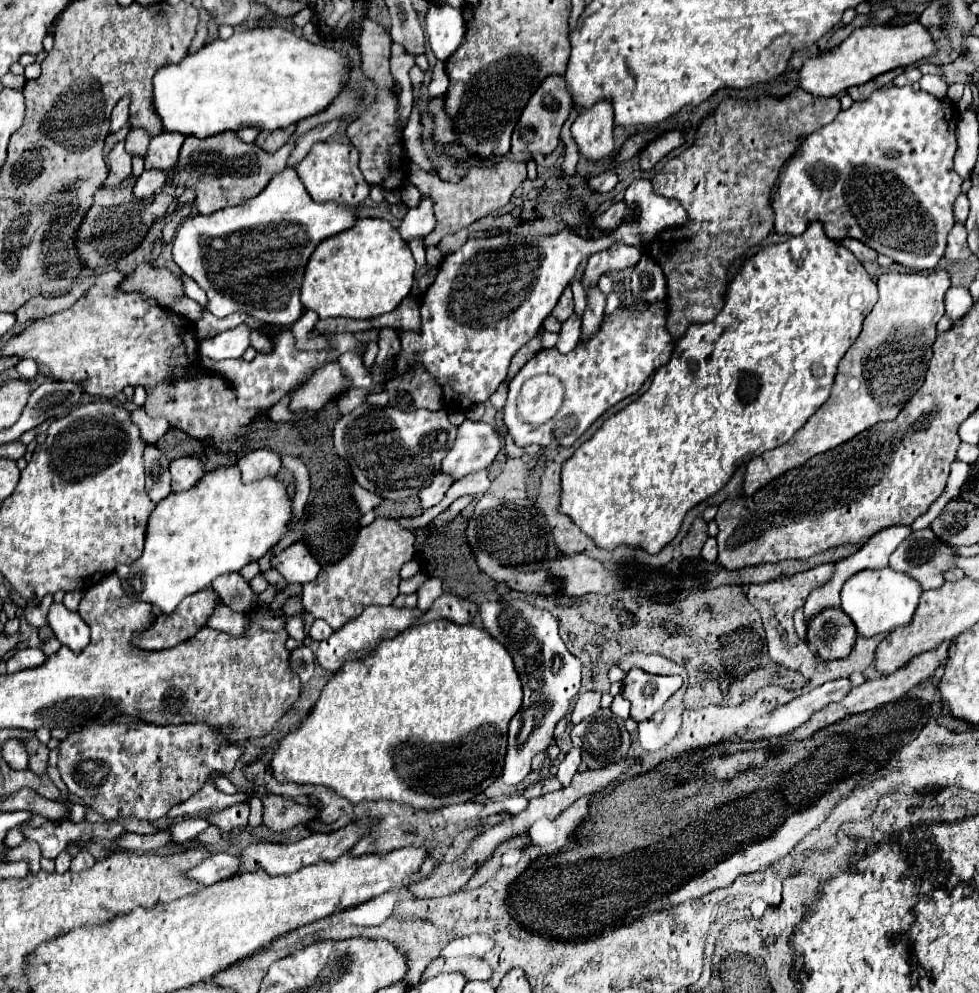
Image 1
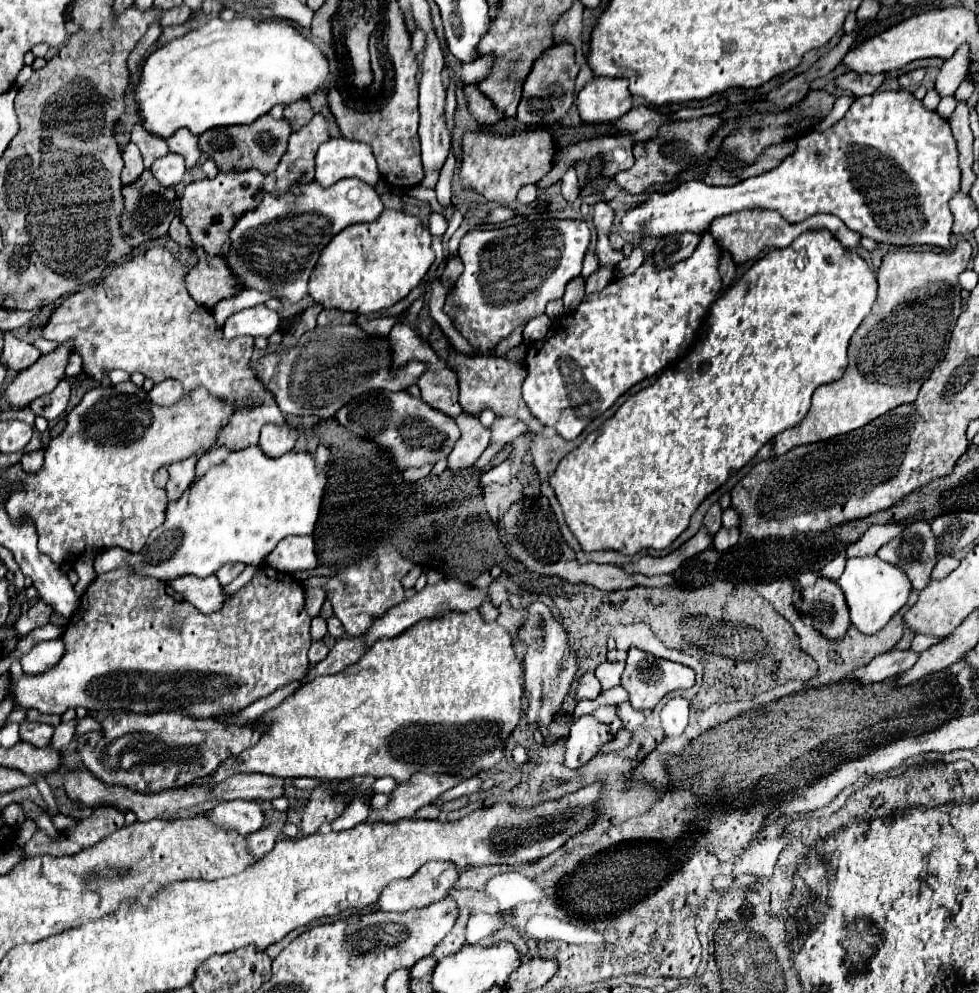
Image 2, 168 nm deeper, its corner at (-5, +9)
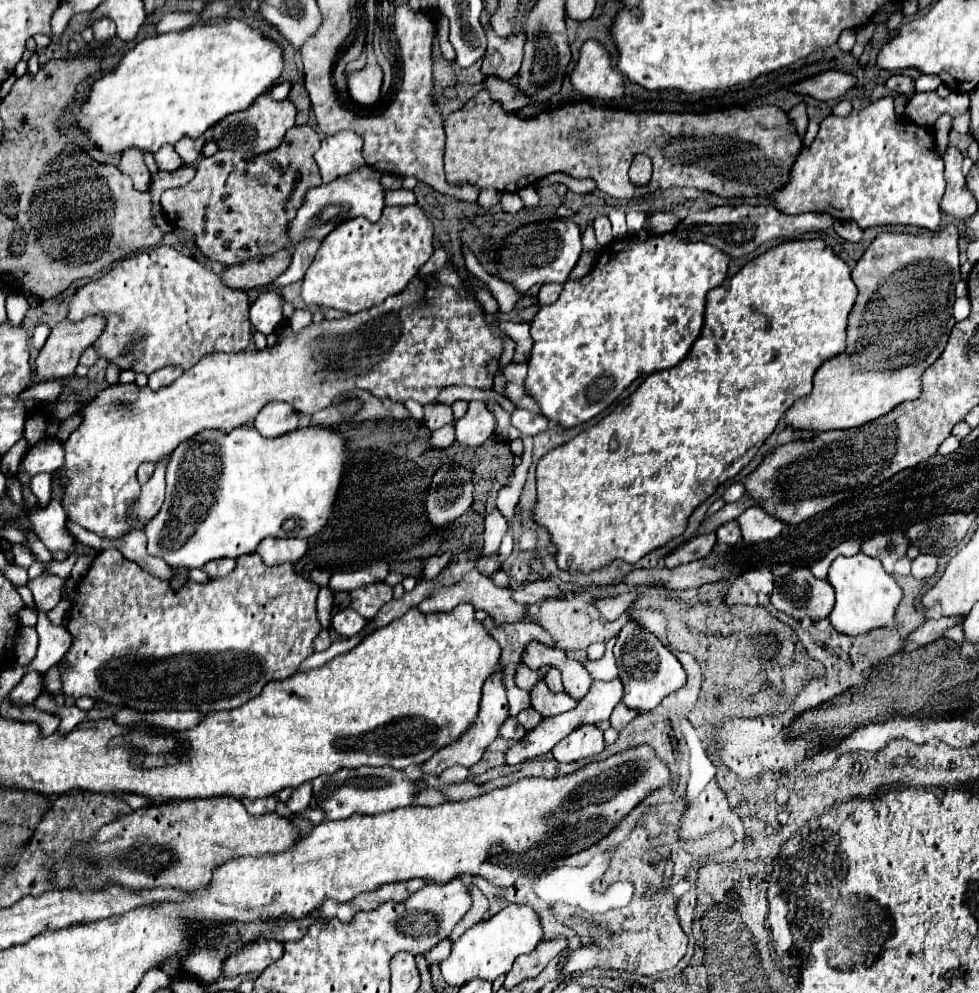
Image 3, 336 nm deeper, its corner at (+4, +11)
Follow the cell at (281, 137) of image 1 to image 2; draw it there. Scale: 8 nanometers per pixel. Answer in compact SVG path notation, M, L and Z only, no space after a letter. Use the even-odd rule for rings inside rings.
M299 100L299 102L291 104L291 106L287 106L285 118L291 122L293 132L297 132L297 130L301 130L305 124L309 124L309 120L313 118L313 110L311 110L311 106L309 106L307 100Z

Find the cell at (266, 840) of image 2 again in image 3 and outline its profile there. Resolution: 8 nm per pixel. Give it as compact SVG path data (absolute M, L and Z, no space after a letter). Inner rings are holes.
M304 784L302 788L296 788L296 790L292 792L292 796L290 796L288 802L286 802L286 808L288 808L290 812L298 814L298 812L302 812L302 810L308 806L310 796L312 796L312 784Z

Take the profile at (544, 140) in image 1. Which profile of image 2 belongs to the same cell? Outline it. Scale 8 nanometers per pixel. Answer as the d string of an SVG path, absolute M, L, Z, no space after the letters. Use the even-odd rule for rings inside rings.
M555 42L551 48L547 48L537 62L533 64L525 84L523 84L523 98L517 108L517 118L533 128L549 126L565 116L565 112L573 104L573 90L575 90L575 78L579 72L579 64L575 62L575 48L567 42Z

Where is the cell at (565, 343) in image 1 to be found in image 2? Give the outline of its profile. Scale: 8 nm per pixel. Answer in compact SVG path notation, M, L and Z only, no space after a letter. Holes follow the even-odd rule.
M615 266L598 268L586 280L585 294L599 292L614 280Z

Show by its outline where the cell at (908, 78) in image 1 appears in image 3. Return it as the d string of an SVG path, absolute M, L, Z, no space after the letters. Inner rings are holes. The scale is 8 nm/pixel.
M894 74L886 80L886 86L890 92L898 92L898 94L904 94L908 100L912 98L914 94L914 84L912 84L912 78L910 76L902 76L902 74Z

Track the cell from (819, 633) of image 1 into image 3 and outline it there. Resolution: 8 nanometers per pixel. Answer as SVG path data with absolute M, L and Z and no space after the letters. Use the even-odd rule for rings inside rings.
M796 568L784 580L776 580L770 602L796 620L808 616L812 622L820 622L832 612L834 590L828 580L816 578L808 568Z

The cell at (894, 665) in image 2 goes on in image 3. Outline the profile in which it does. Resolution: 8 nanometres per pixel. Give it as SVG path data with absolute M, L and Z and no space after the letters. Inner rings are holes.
M928 618L920 628L916 628L914 632L908 634L908 638L904 638L902 642L902 650L900 652L908 652L912 648L920 648L920 646L926 646L930 642L934 642L936 638L942 636L942 632L954 624L960 624L962 618Z

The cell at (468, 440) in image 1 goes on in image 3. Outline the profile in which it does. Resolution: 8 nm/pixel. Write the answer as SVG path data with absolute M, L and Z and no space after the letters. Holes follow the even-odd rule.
M526 410L512 412L512 426L524 436L536 436L548 428L548 418L542 414L532 414Z

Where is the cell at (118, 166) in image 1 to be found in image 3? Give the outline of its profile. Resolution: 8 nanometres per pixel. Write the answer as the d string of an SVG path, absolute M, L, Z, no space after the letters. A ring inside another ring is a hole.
M132 148L132 150L124 152L120 156L118 170L132 178L132 184L136 186L136 190L140 190L140 192L148 190L148 186L150 186L150 172L148 172L148 168L144 164L144 158L142 158L140 150Z

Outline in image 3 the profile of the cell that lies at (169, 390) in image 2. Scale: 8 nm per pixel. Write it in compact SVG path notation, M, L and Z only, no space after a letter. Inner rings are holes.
M168 366L168 368L162 368L162 370L156 370L156 372L152 372L150 376L148 376L148 386L152 388L152 390L158 390L158 388L162 388L162 386L168 386L168 384L172 384L176 378L180 378L182 376L182 368L176 368L176 366Z

